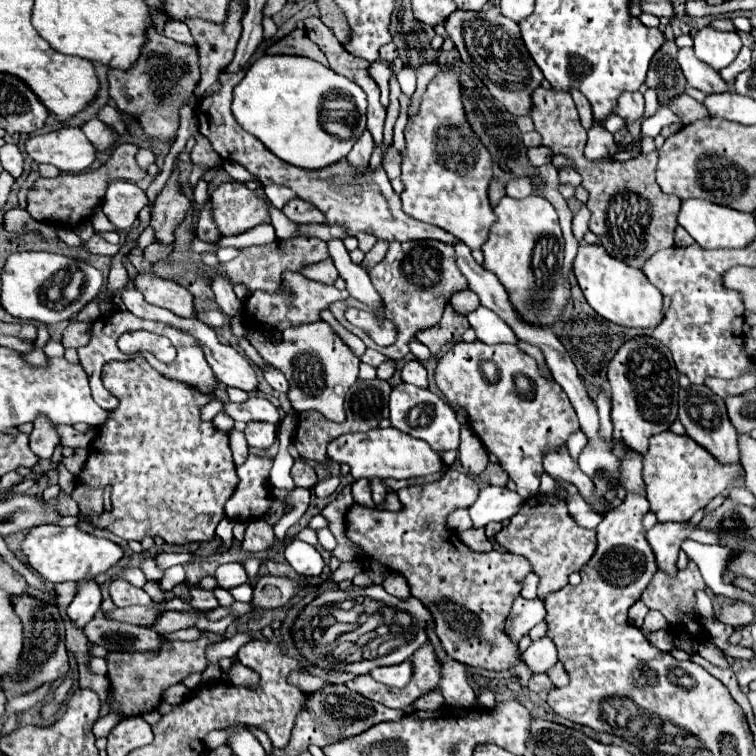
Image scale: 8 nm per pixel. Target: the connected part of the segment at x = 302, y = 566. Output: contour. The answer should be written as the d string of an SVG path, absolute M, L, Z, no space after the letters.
M293 540L287 544L285 558L293 566L293 570L303 576L319 576L325 568L325 562L315 546L301 540Z

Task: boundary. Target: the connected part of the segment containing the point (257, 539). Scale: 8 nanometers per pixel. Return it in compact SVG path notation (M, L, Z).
M251 520L245 530L245 538L241 542L241 548L251 554L259 552L269 552L275 544L273 536L273 526L267 524L265 520Z

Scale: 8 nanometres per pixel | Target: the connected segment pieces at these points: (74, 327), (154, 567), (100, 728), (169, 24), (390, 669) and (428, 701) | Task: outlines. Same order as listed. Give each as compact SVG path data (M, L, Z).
M86 322L69 323L62 334L64 348L79 348L89 343L91 338L91 324Z
M149 554L143 556L139 568L145 572L147 580L155 580L155 582L159 582L163 578L163 574L165 574L165 570L159 568L159 564L157 564L157 556L149 556Z
M107 714L103 718L99 718L95 724L93 724L93 734L99 738L99 736L107 736L115 724L121 722L121 716L115 716L115 714Z
M167 18L167 20L165 20L163 34L165 34L167 38L173 38L173 40L177 40L177 42L195 44L195 40L191 38L191 32L189 32L189 28L187 28L183 22L179 22L179 20L173 20L173 18Z
M403 662L403 664L395 664L395 666L379 666L373 668L371 676L385 684L385 686L395 686L395 688L403 688L409 680L411 680L411 662Z
M433 690L433 692L427 692L425 696L417 698L417 700L413 702L413 708L415 708L415 710L425 710L425 712L435 712L435 710L439 710L443 704L445 704L443 694L441 694L439 690Z

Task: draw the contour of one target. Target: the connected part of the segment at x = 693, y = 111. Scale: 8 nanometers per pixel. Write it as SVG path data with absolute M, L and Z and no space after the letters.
M675 96L675 100L669 100L667 102L667 108L673 110L675 114L679 114L683 118L683 124L691 124L695 120L701 120L701 118L707 118L709 112L703 104L699 104L697 100L693 100L691 96Z

